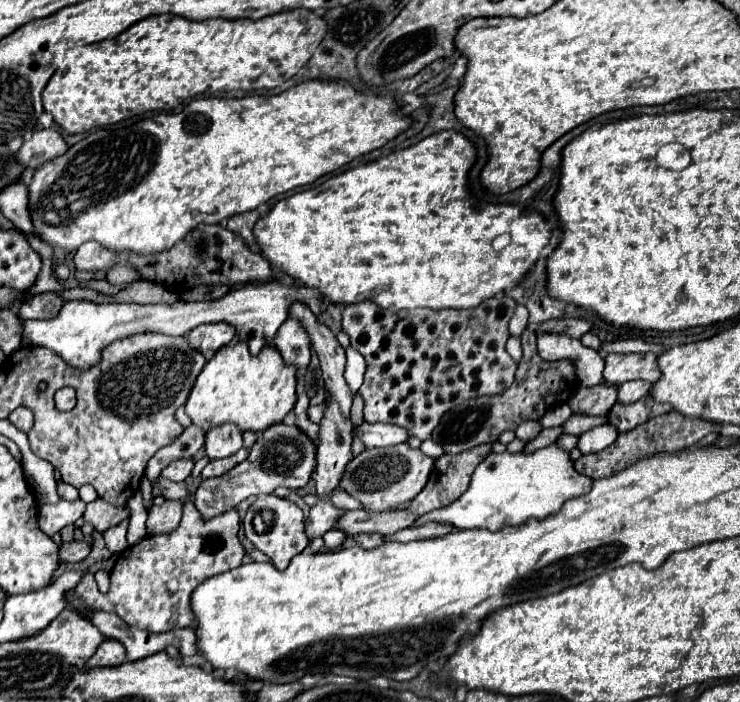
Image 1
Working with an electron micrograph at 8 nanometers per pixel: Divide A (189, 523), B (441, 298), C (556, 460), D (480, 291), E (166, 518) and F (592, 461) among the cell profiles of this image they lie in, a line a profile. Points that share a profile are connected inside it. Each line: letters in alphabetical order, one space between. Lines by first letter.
A
B D
C
E
F

